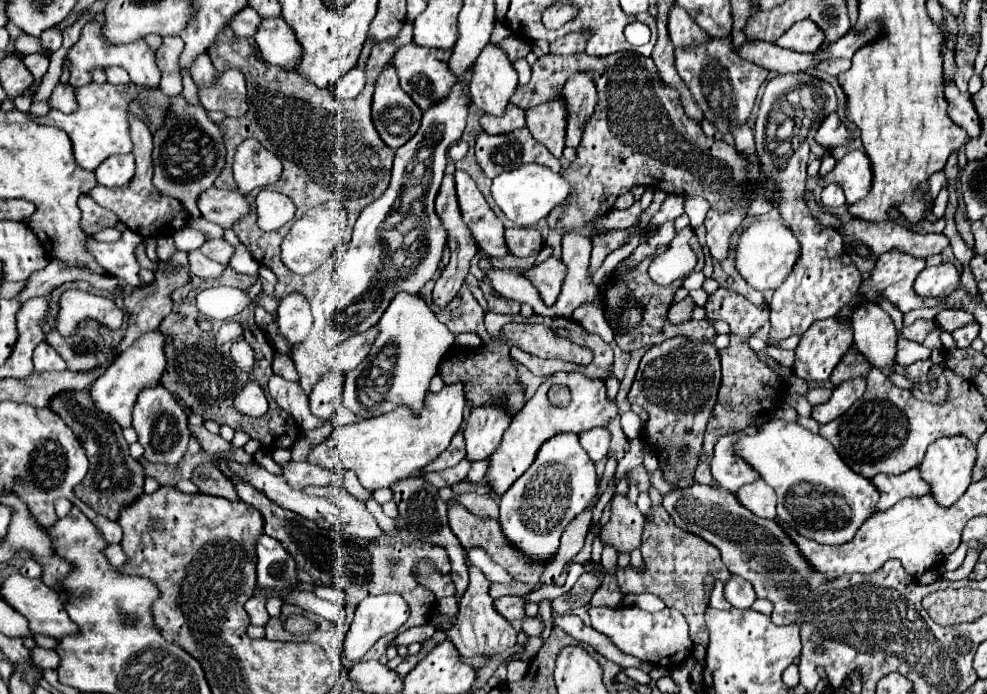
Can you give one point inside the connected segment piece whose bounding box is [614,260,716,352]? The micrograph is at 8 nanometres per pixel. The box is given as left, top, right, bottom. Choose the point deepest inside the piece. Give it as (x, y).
(655, 328)

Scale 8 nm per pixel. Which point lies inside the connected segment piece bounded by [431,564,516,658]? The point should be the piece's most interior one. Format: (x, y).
(479, 629)

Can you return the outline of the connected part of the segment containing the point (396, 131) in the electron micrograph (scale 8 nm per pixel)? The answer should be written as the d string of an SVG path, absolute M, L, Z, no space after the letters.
M386 64L380 78L376 80L376 90L374 90L374 98L372 98L372 122L380 134L380 138L390 146L390 148L400 148L402 144L406 144L420 128L420 120L422 120L422 110L420 106L400 88L400 80L396 74L394 64Z

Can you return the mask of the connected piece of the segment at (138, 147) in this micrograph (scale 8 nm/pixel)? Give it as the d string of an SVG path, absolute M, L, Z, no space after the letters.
M132 120L132 142L134 142L134 156L136 156L136 174L134 180L130 182L130 188L126 190L106 190L106 188L92 188L88 194L104 208L112 210L120 222L124 222L130 230L134 230L136 234L140 234L142 238L160 238L172 230L182 230L188 220L190 214L186 212L186 208L170 196L164 196L156 190L156 186L152 184L152 176L154 176L154 166L152 166L152 134L150 130L138 120Z

